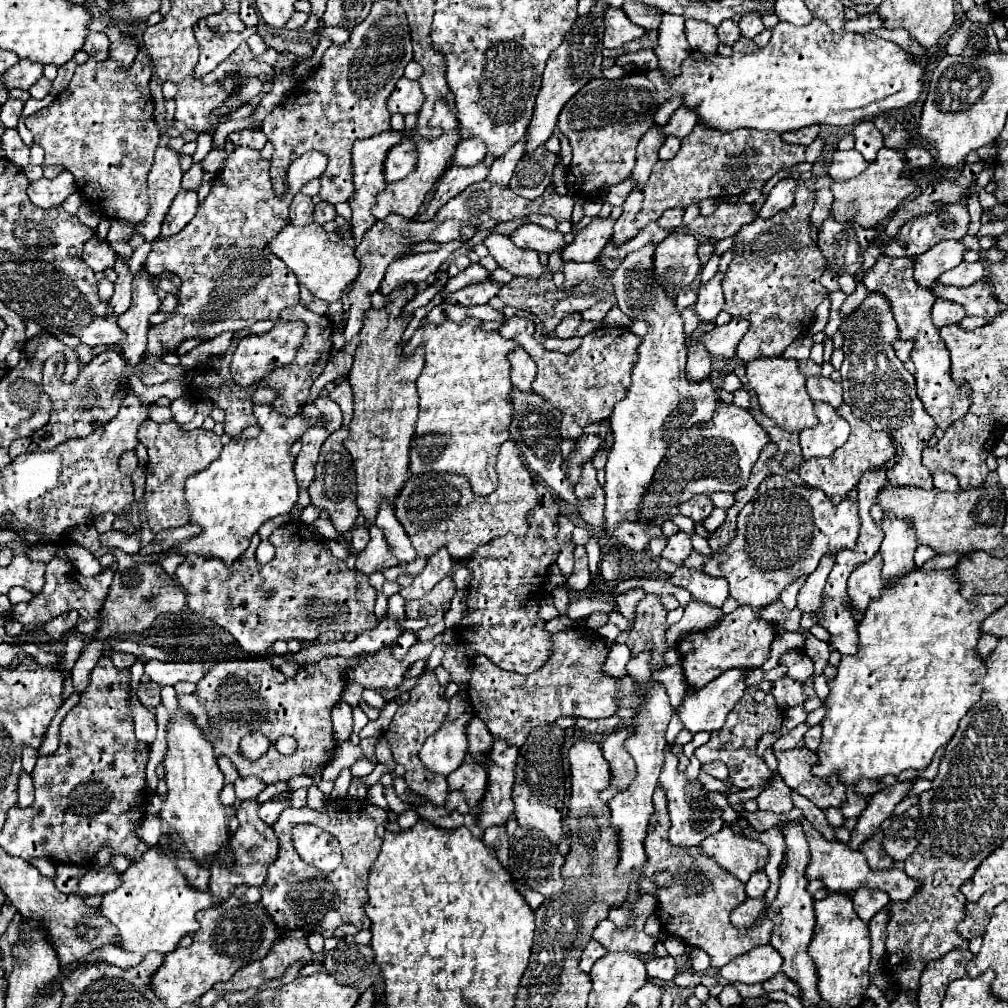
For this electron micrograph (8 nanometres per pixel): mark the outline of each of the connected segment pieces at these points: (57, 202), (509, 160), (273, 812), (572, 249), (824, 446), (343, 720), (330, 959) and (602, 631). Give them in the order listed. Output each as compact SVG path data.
M63 172L55 180L39 178L39 180L31 182L27 188L29 200L43 210L61 206L65 202L65 198L71 196L73 192L77 192L77 188L75 188L75 178L71 176L71 172Z
M525 136L523 140L519 140L517 144L513 144L503 156L495 158L487 180L495 182L495 184L509 184L511 174L513 174L517 162L521 160L521 156L523 156L523 152L525 152L525 146L527 146L527 136Z
M287 788L279 798L273 798L273 800L269 800L269 802L264 802L261 804L261 808L258 808L259 817L267 824L274 824L279 815L289 804L287 804L287 796L291 796L293 794L293 790L291 788Z
M595 218L591 224L587 224L583 230L577 232L575 240L561 252L563 260L573 260L573 262L593 262L597 260L599 252L605 248L605 244L611 238L615 218Z
M815 402L815 416L819 424L811 430L799 432L799 442L805 460L817 456L829 456L849 438L849 424L835 412L833 406L825 402Z
M339 700L335 704L335 708L331 710L331 722L333 722L333 736L337 740L337 744L349 740L351 730L353 730L353 718L351 718L351 706L343 700Z
M339 942L339 946L325 954L323 966L339 984L355 986L365 992L375 984L381 970L375 964L375 954L371 946L361 946L355 942Z
M607 623L603 627L597 630L598 634L603 636L602 638L608 643L612 644L615 642L621 631L614 624Z

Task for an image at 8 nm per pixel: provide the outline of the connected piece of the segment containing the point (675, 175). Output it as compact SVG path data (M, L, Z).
M697 124L673 160L659 160L653 166L647 184L641 188L643 204L635 216L635 226L645 228L649 222L659 220L665 210L679 204L689 206L693 200L699 202L705 198L725 200L745 190L761 190L777 172L801 162L805 162L805 146L785 144L779 132L759 132L751 128L719 132Z

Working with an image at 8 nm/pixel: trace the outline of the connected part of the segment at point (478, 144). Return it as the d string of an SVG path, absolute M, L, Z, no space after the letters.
M479 138L461 140L461 144L457 146L457 152L453 156L453 166L475 166L475 164L483 162L485 154L487 154L487 146Z

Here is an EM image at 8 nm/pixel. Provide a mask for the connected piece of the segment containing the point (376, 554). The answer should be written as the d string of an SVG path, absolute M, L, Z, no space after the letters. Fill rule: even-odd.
M371 526L371 540L367 544L367 548L357 556L357 570L363 574L371 574L375 570L385 570L389 566L397 566L399 558L395 558L391 554L391 546L385 540L385 534L381 528Z

